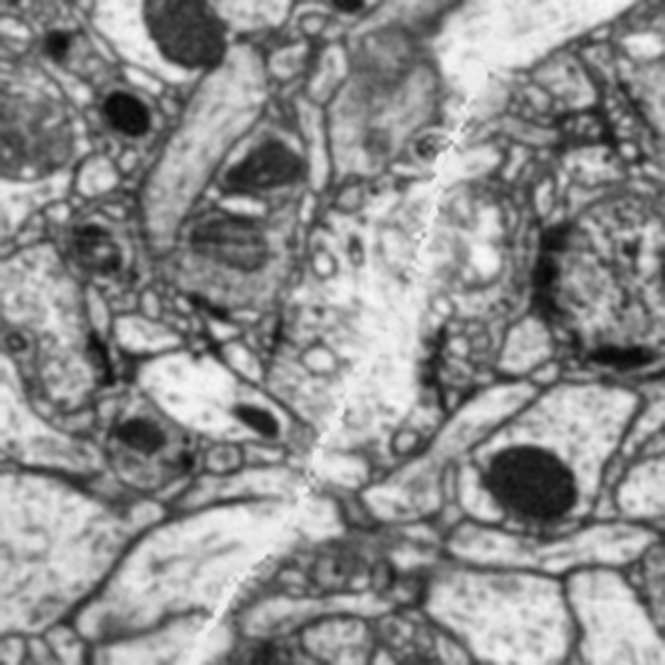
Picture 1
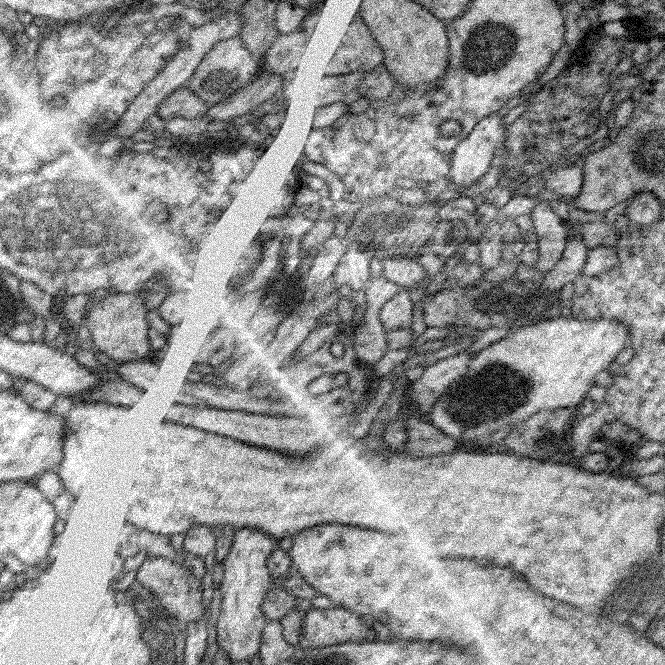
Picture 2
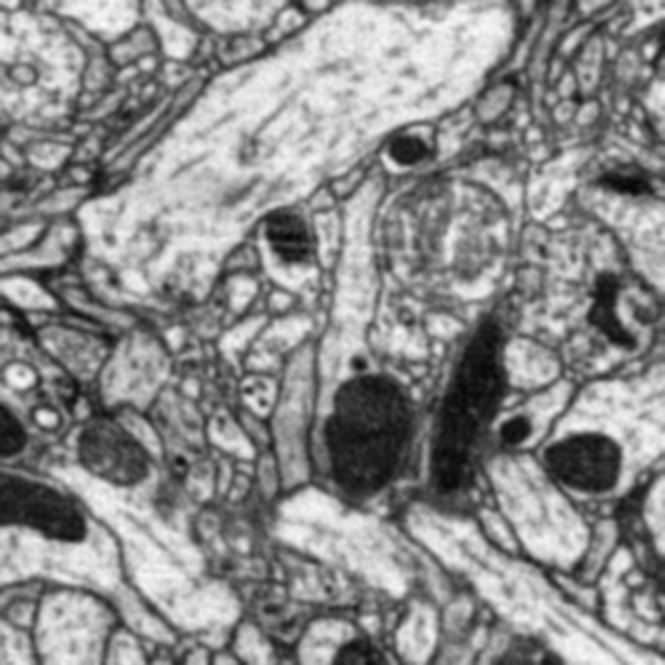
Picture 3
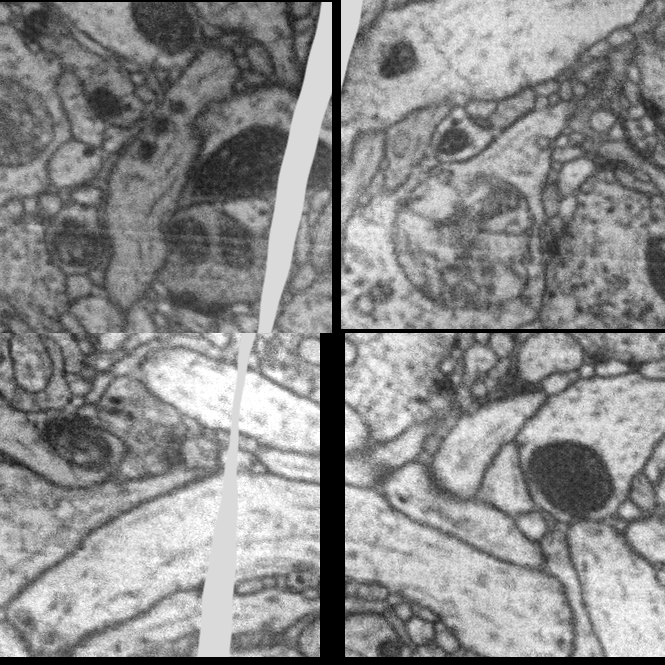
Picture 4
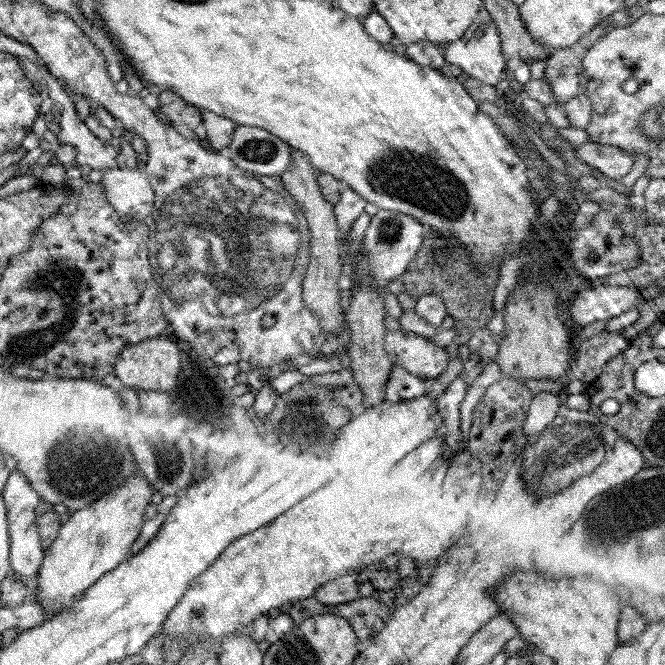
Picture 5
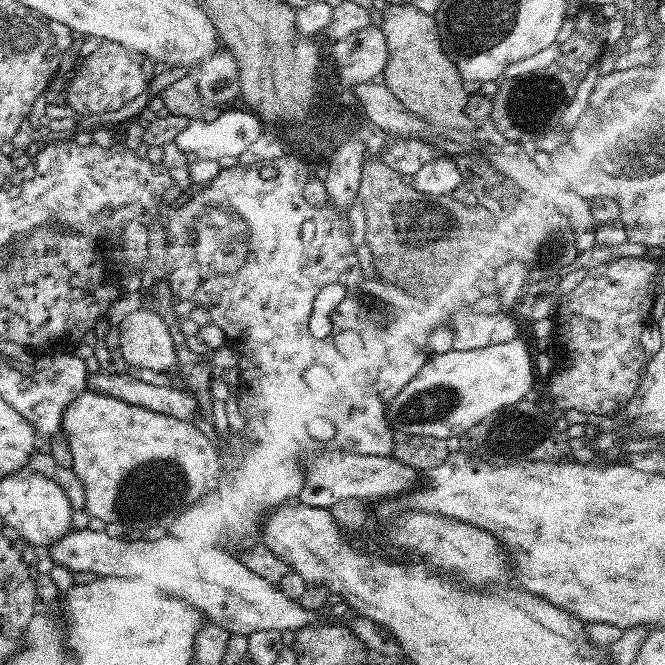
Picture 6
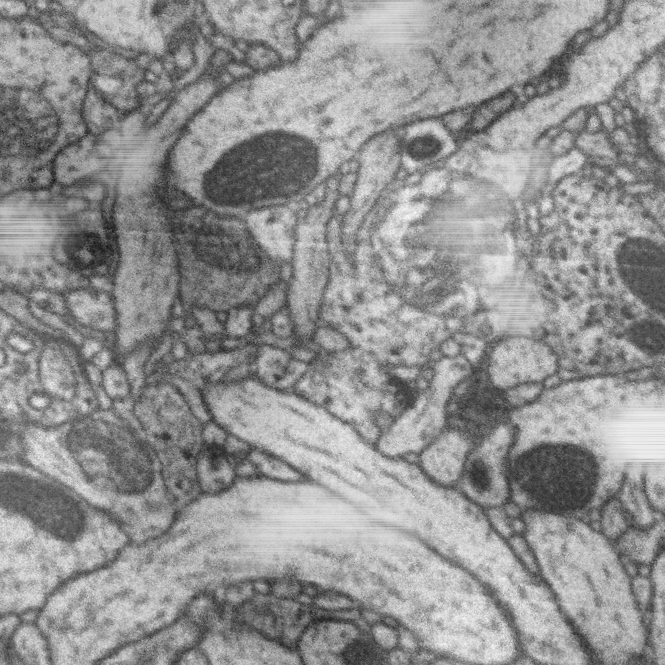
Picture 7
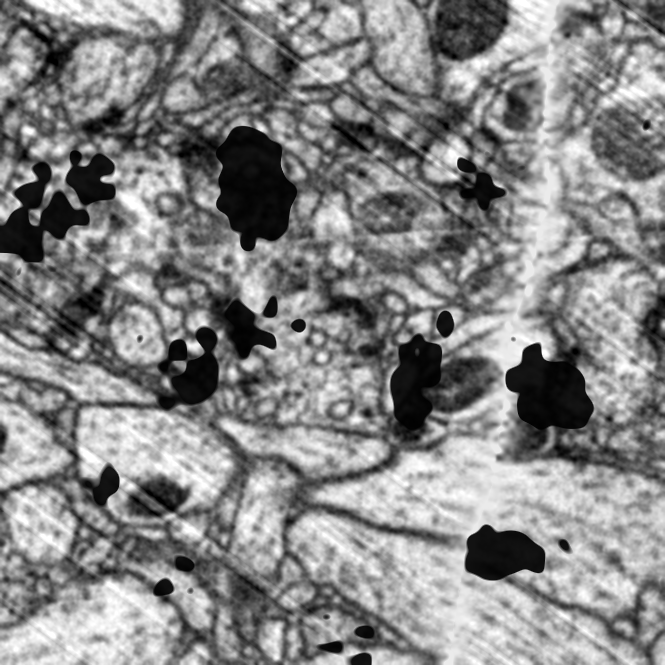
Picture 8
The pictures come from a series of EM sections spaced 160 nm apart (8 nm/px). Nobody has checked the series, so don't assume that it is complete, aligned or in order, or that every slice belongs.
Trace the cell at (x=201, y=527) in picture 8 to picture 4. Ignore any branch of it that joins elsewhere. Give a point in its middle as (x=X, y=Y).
(x=505, y=486)

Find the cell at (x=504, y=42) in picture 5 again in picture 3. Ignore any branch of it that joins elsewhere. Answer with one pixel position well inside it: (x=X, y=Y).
(x=142, y=42)

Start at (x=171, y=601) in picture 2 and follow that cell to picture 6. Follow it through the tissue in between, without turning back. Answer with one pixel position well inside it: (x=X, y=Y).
(x=210, y=642)

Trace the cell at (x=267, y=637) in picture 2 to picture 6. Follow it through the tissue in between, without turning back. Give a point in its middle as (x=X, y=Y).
(x=263, y=646)

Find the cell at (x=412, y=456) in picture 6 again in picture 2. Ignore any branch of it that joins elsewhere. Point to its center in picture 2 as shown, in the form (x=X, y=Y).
(x=425, y=440)

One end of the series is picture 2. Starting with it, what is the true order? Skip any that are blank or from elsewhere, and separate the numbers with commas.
2, 8, 6, 1, 4, 7, 5, 3

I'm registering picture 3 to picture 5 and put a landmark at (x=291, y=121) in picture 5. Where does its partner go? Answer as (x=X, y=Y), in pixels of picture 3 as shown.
(x=382, y=119)

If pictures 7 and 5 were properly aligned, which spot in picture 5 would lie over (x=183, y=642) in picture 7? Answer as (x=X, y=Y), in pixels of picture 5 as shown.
(x=472, y=640)

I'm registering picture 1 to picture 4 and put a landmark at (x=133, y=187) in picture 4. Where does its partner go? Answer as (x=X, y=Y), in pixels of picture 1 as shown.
(x=146, y=196)

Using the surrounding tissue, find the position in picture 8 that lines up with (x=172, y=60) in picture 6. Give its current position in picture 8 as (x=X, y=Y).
(x=167, y=59)

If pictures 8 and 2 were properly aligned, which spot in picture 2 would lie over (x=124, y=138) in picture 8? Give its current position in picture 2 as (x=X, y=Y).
(x=110, y=145)

